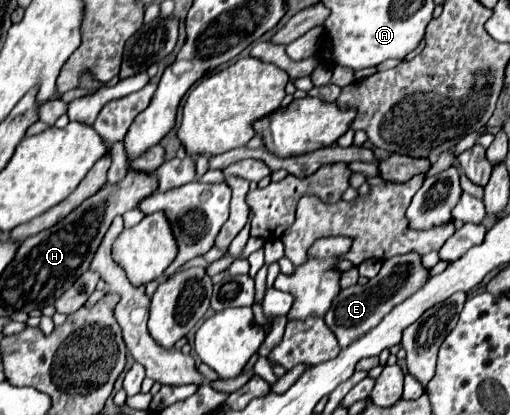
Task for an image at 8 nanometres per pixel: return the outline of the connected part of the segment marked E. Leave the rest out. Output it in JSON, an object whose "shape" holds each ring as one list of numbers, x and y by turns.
{"shape":[[409,252,405,256,387,258,383,260,381,272,375,278,371,278,365,286,355,284,341,290,341,294,333,300,323,320,335,332,339,346,347,348,353,340,357,340,357,336,363,336,365,332,369,332,369,328,375,328,397,304,415,294,427,280,429,280,429,268,421,268,421,254]]}

